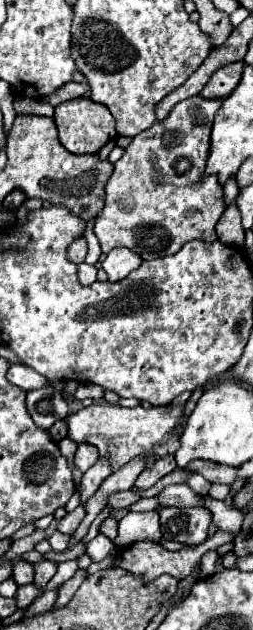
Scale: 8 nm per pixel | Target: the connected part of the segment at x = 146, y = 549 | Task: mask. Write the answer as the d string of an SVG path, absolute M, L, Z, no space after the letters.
M217 531L213 537L209 537L207 541L203 541L203 543L197 545L197 547L187 547L187 549L181 549L181 551L167 551L163 545L157 545L157 543L151 543L151 541L139 541L139 543L133 543L133 545L129 545L129 547L123 549L121 561L117 563L117 567L123 567L123 569L131 571L133 575L141 575L145 581L151 581L151 579L155 579L155 577L159 577L159 575L163 575L163 573L173 575L173 577L177 577L177 579L183 579L183 577L187 577L187 575L193 571L193 567L201 561L201 557L203 557L205 551L217 549L219 545L229 543L229 541L233 541L233 535L223 533L223 531Z

